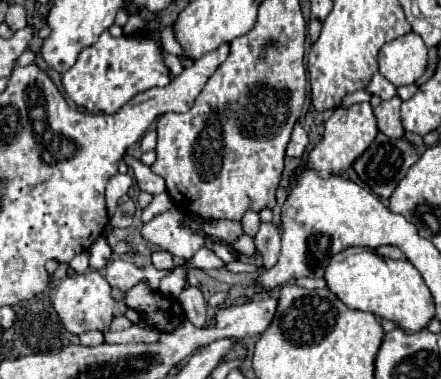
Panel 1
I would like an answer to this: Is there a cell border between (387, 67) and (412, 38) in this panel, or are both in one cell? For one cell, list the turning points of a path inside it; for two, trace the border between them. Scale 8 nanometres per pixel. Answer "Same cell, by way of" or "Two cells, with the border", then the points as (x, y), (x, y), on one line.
Same cell, by way of (392, 61)

